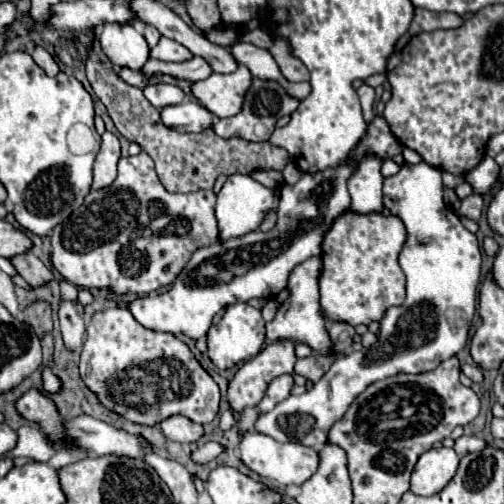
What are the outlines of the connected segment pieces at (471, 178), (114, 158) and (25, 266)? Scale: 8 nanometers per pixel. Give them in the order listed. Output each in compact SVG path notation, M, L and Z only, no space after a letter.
M484 156L482 162L480 162L474 170L470 170L470 172L466 174L466 180L472 184L472 188L474 188L476 192L484 194L484 192L488 192L488 190L494 186L494 182L498 180L498 172L500 172L500 168L498 168L498 164L494 162L494 158Z
M112 132L102 134L102 146L94 162L94 190L102 190L116 180L118 174L118 160L120 160L120 142Z
M32 252L14 256L10 262L14 264L14 268L18 270L18 274L20 274L32 288L40 288L40 286L44 286L44 284L48 284L48 282L54 280L52 270L46 268Z

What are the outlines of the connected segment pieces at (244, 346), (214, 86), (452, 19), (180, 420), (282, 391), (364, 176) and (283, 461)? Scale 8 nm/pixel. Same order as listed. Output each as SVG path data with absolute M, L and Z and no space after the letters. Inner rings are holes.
M232 304L224 310L222 318L206 334L208 358L214 362L216 368L228 370L254 358L262 350L264 340L266 340L266 334L264 334L264 320L260 310L252 308L250 304Z
M238 66L232 74L212 72L206 80L194 82L192 92L202 106L206 106L214 116L228 118L240 112L244 94L250 90L252 78L246 66Z
M416 8L414 12L414 20L410 24L410 34L418 34L418 32L430 32L430 30L438 30L438 28L458 28L462 24L462 18L458 14L452 12L432 12L432 10L424 10L424 8Z
M180 414L172 416L172 418L164 418L164 422L158 422L158 426L168 440L182 442L182 444L192 444L204 434L200 424L192 422L190 418L184 418Z
M284 374L284 376L278 376L270 382L268 390L266 390L266 396L256 404L256 412L258 416L260 414L266 414L270 412L278 402L282 402L288 394L290 394L290 388L294 386L294 380L290 374Z
M368 154L358 166L354 168L352 176L348 178L348 192L352 198L352 212L358 214L370 214L370 212L382 212L382 182L384 176L380 174L382 158L376 154Z
M256 430L244 434L244 438L240 442L240 458L250 470L254 470L256 474L260 474L264 478L274 480L278 486L286 486L286 484L298 484L300 486L300 484L304 484L316 472L316 466L320 464L318 450L304 446L300 442L282 444L282 442L276 442L274 438L260 434Z

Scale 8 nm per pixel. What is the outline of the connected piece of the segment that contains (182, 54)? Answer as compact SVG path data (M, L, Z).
M162 36L160 42L150 50L150 58L162 60L162 62L184 62L192 58L192 52L188 48L184 48L182 44Z

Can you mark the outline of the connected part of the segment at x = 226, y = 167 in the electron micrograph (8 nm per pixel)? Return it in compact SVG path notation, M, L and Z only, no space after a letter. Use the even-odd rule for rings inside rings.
M98 42L88 56L86 76L94 94L106 106L116 130L128 142L140 144L142 150L152 156L152 160L156 162L160 182L168 192L204 190L212 188L220 174L230 176L230 174L252 174L254 170L284 170L286 164L290 162L290 154L280 146L272 146L270 142L248 142L244 138L224 140L212 128L200 134L186 134L164 126L164 122L160 122L160 112L144 98L142 90L118 78L114 64L104 56Z

